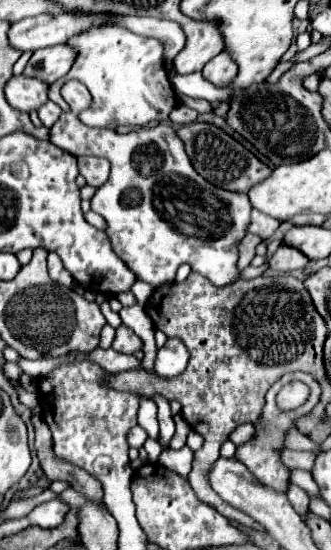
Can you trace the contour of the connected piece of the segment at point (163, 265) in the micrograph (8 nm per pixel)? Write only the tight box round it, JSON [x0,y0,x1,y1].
[50,111,252,287]

